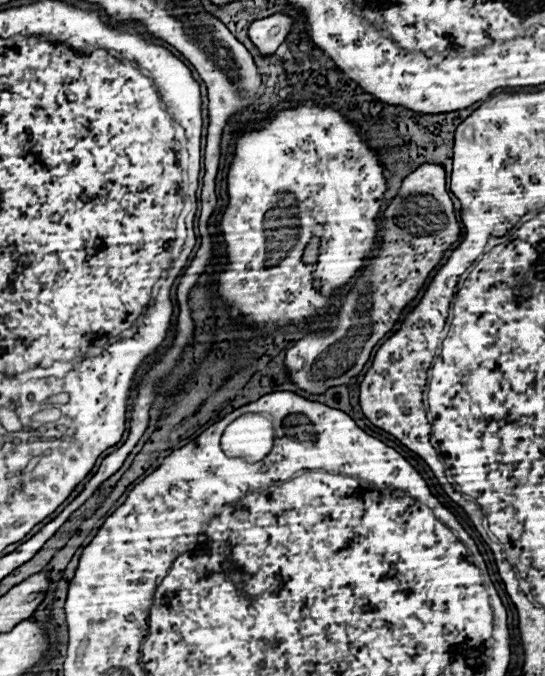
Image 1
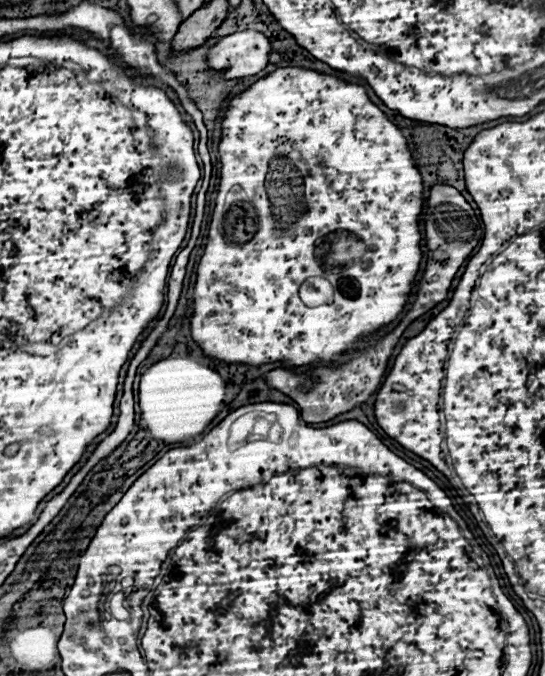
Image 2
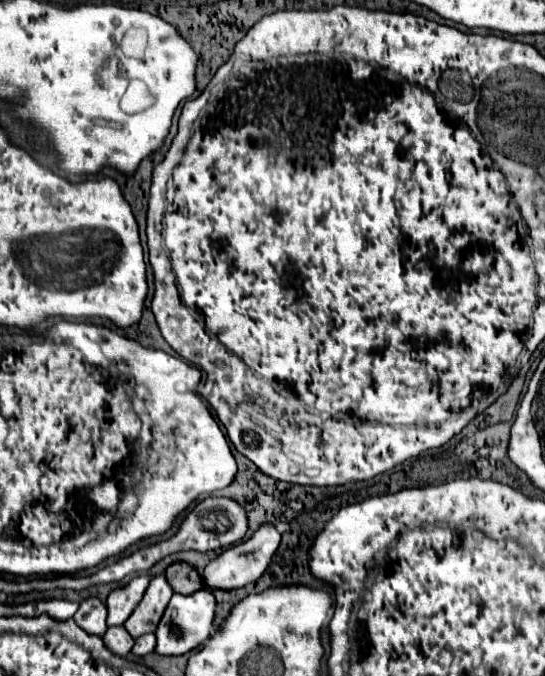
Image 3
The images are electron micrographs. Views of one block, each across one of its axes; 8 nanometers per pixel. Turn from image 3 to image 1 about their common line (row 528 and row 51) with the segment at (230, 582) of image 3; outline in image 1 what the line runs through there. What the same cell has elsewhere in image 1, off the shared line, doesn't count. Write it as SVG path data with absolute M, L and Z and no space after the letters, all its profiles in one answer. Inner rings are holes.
M274 14L262 20L254 20L250 24L248 38L258 48L260 56L272 56L278 50L278 46L286 40L292 24L294 18L286 14Z

